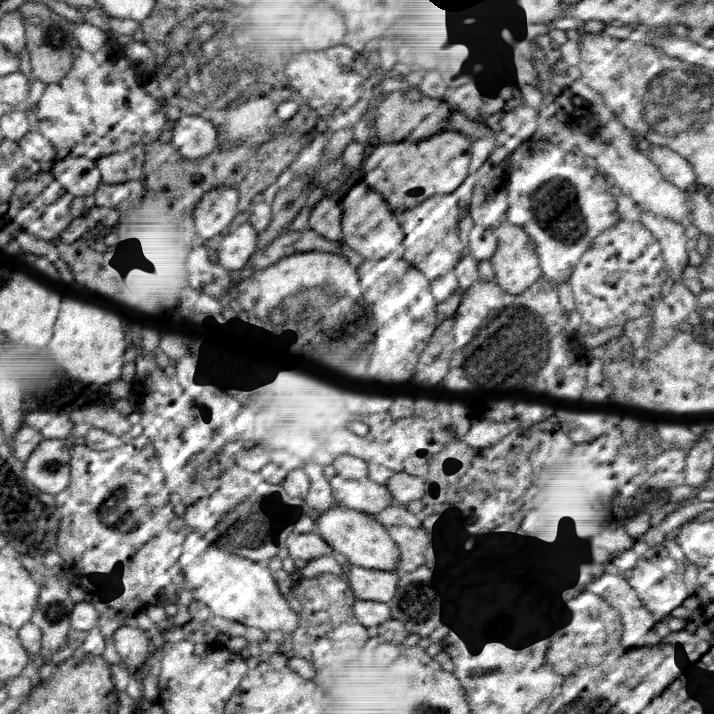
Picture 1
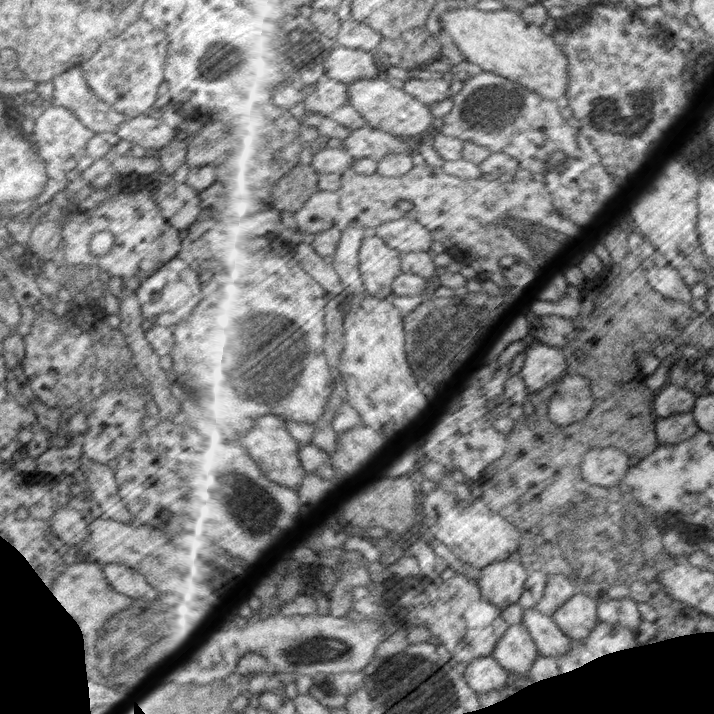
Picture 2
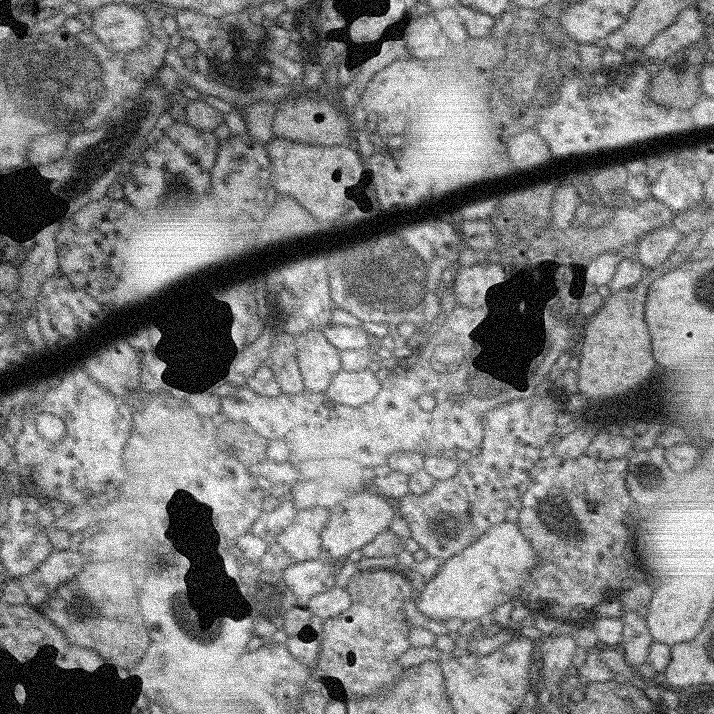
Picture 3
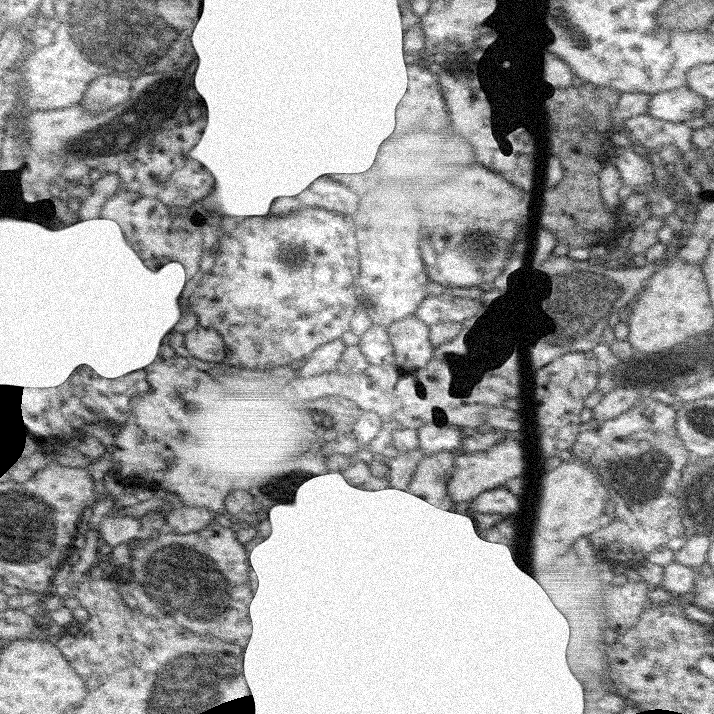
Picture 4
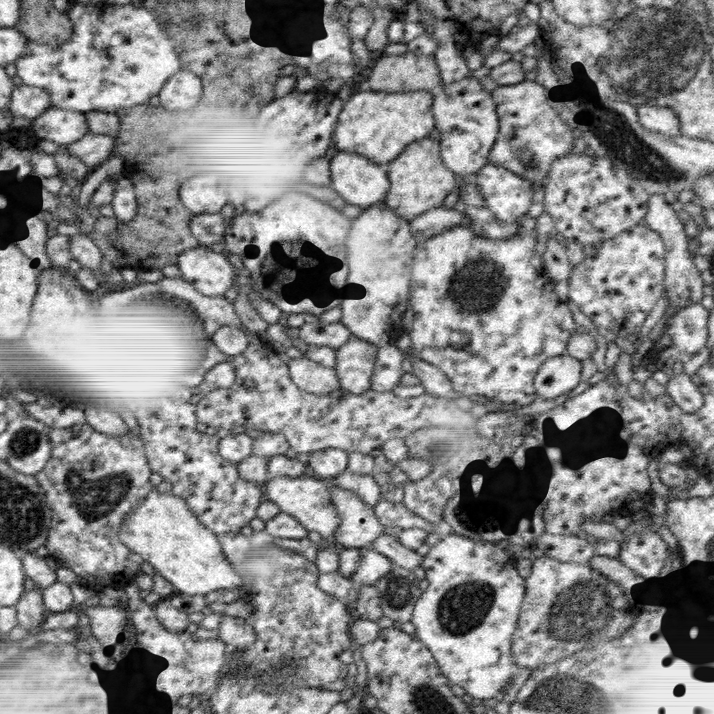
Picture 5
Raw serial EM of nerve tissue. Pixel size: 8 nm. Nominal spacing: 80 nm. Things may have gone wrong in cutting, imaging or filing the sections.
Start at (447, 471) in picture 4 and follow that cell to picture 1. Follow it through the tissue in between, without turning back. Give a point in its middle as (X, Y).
(417, 549)

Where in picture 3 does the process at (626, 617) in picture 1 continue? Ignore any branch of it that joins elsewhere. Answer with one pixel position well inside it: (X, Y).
(60, 567)

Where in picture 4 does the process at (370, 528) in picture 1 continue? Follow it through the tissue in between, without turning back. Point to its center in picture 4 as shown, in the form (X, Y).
(474, 473)

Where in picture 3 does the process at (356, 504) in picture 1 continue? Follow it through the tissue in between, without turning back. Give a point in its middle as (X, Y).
(324, 493)

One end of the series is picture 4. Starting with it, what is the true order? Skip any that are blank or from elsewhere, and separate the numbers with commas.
4, 5, 3, 2, 1

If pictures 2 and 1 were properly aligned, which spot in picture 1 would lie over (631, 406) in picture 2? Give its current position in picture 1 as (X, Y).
(164, 198)

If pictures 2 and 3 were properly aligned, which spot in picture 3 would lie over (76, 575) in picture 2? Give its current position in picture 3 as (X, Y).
(6, 152)

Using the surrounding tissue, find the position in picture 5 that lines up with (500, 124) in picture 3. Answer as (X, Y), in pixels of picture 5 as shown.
(204, 62)

